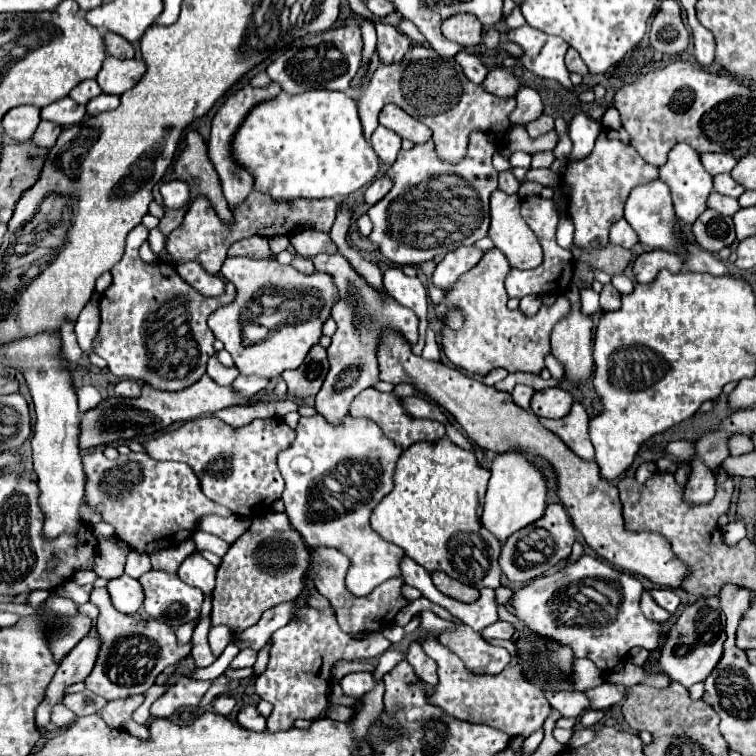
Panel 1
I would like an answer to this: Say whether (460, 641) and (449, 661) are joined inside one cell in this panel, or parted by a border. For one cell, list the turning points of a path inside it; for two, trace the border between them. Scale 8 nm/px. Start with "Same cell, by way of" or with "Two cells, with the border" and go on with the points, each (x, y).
Two cells, with the border (440, 635), (440, 641), (455, 652), (472, 673), (478, 675), (500, 674), (513, 662)

